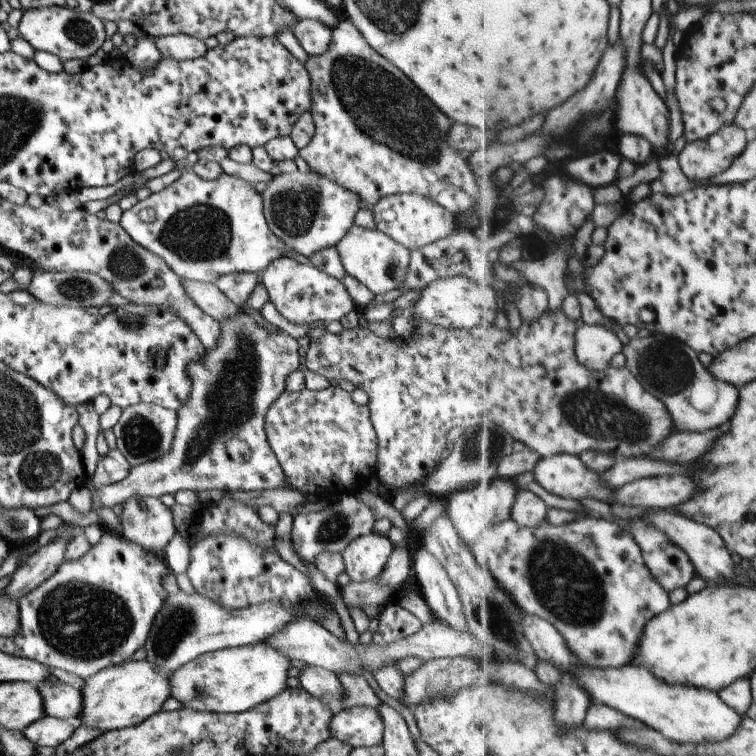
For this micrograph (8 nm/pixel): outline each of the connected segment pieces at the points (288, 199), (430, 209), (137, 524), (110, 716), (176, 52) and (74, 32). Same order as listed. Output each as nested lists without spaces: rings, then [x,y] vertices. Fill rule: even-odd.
[[[315,171],[281,173],[267,182],[264,192],[261,193],[263,199],[263,214],[270,231],[277,235],[289,250],[310,257],[316,252],[323,251],[327,247],[336,247],[338,242],[355,225],[355,216],[361,210],[361,197],[358,193],[351,192],[333,182],[329,177],[320,175]]]
[[[403,193],[383,197],[374,205],[376,230],[412,252],[452,235],[459,219],[435,201],[417,194]]]
[[[130,498],[124,505],[121,537],[152,555],[162,558],[166,546],[177,534],[171,508],[167,508],[158,498]]]
[[[131,659],[126,663],[104,668],[90,676],[80,687],[83,695],[81,724],[109,731],[134,727],[142,724],[150,716],[163,710],[163,705],[171,698],[171,678],[147,659],[139,662]]]
[[[171,35],[152,38],[162,57],[178,61],[195,60],[206,55],[207,48],[202,39],[189,35]]]
[[[50,6],[23,12],[18,24],[19,36],[32,46],[34,51],[52,53],[64,62],[72,59],[90,57],[102,47],[107,40],[105,25],[91,13],[82,13],[70,8]]]

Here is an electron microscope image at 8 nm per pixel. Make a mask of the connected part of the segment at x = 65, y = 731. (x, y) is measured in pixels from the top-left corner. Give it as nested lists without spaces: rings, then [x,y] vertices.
[[[45,715],[41,720],[32,724],[24,736],[34,746],[57,747],[68,740],[75,732],[73,722]]]

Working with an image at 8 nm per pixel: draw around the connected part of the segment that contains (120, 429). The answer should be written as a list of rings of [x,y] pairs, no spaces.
[[[137,403],[123,410],[120,421],[113,427],[118,450],[131,467],[159,460],[172,447],[178,425],[178,414],[159,405]]]

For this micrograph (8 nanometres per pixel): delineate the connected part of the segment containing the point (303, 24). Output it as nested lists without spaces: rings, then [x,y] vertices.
[[[310,19],[298,21],[293,28],[295,38],[308,55],[323,54],[330,45],[331,32],[332,29]]]

